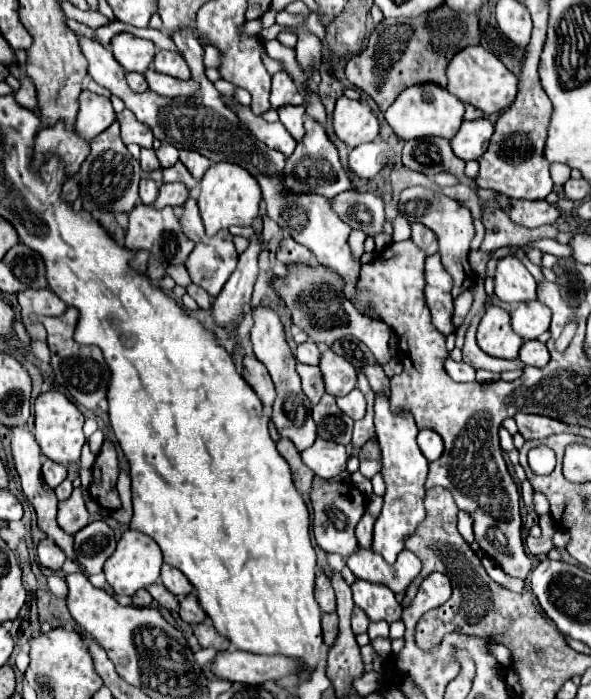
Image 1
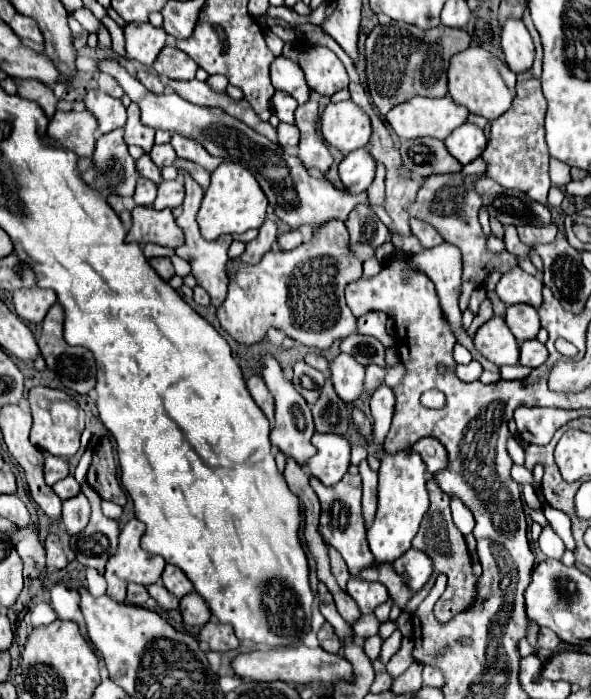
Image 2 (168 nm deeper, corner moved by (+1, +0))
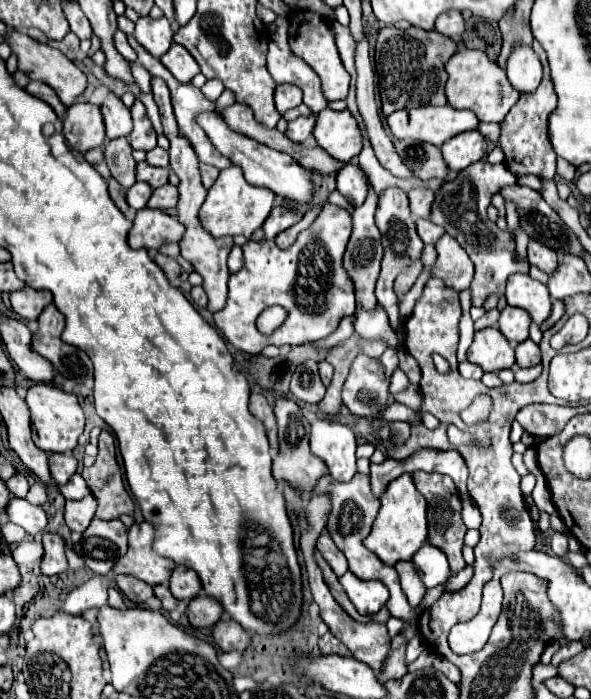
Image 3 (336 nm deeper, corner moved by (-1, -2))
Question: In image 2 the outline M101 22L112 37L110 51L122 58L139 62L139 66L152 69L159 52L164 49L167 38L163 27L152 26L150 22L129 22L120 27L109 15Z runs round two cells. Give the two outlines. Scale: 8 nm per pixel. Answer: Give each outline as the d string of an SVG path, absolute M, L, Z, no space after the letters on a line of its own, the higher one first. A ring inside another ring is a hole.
M109 15L105 16L101 22L103 22L104 27L108 29L108 32L110 33L110 36L112 37L112 48L110 51L115 53L118 56L121 56L122 58L129 59L128 53L125 49L125 34L124 29L120 27L112 18L110 18Z
M148 21L129 22L123 29L129 60L139 62L139 66L152 69L156 57L164 49L166 30L163 27L152 26Z

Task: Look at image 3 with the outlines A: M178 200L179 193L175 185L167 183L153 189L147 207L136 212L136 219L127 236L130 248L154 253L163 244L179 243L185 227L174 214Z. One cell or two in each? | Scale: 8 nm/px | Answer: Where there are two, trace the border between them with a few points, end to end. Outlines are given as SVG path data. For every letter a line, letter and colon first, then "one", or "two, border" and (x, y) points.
A: two, border (146, 207), (164, 209), (167, 212), (171, 211), (173, 213)

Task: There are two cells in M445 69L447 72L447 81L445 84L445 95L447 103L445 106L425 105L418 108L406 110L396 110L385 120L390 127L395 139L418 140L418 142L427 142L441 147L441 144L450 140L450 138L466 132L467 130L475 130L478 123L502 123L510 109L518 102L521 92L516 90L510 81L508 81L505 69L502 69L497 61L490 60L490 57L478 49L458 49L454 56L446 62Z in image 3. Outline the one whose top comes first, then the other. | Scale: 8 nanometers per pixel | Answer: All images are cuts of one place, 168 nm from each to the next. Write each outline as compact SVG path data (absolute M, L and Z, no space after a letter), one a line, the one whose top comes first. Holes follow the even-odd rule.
M458 49L454 56L446 62L447 81L445 84L445 95L447 103L455 109L465 109L474 112L474 115L482 123L502 123L510 109L518 102L521 92L516 90L508 81L505 69L502 69L497 61L490 60L490 57L478 49Z
M446 103L445 106L425 105L418 108L406 110L396 110L390 116L385 117L395 139L418 140L418 142L427 142L441 147L441 144L450 140L450 138L466 132L475 130L478 127L479 120L474 112L465 109L455 109Z

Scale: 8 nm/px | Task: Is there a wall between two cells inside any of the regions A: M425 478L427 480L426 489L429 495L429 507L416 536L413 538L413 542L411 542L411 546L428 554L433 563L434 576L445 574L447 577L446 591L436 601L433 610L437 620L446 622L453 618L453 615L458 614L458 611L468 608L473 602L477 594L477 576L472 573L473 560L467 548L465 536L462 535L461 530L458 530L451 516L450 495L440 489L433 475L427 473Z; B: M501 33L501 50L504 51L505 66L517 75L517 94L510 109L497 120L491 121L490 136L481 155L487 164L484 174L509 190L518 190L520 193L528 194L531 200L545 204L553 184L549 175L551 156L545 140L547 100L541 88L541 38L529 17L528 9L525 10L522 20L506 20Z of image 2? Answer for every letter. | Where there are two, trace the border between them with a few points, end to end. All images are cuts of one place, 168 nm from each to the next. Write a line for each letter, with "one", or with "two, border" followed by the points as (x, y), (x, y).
A: one
B: two, border (522, 19), (533, 41), (534, 61), (529, 69), (517, 75)

